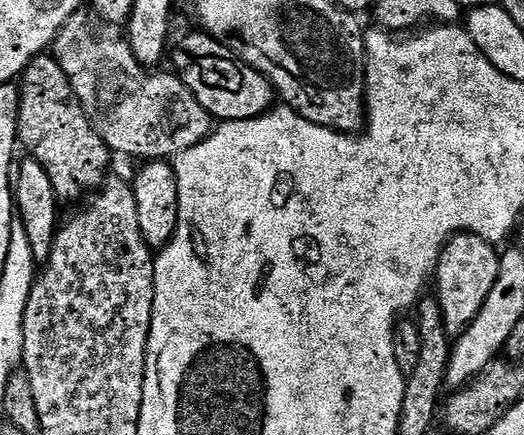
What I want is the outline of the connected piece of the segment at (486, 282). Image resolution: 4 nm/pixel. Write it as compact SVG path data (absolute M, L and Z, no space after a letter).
M460 232L448 241L442 250L440 261L436 263L434 273L434 295L442 306L442 318L449 337L461 336L478 318L486 298L490 298L490 290L494 290L494 282L498 282L498 266L500 252L497 245L475 236L469 232Z

